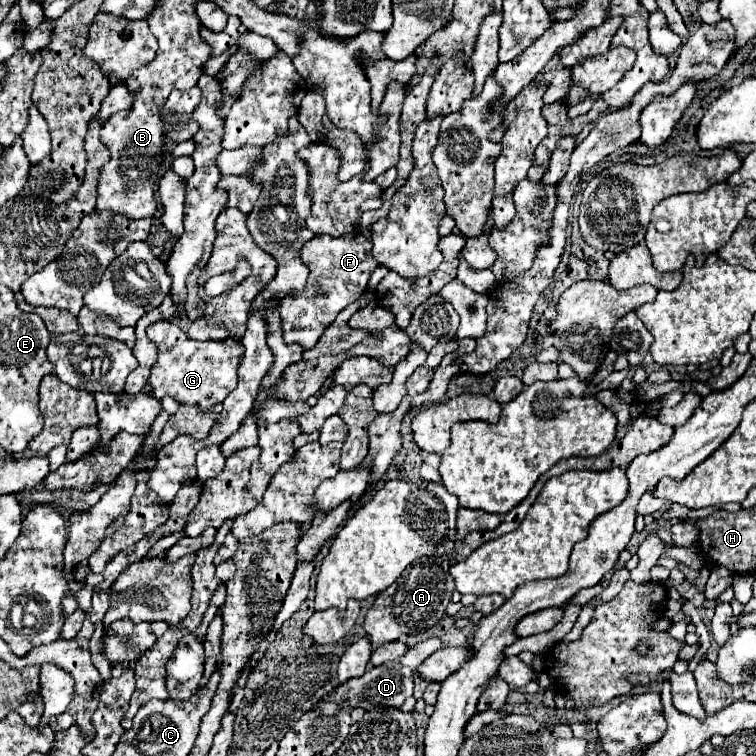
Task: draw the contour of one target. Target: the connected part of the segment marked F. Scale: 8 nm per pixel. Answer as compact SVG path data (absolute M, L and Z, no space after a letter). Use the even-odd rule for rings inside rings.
M360 232L332 238L332 236L316 236L302 248L302 260L310 268L308 284L302 292L288 294L280 302L280 316L282 316L282 330L286 342L298 342L306 350L314 348L322 332L336 320L338 312L348 304L356 302L368 284L368 278L376 270L374 256L370 254L372 242L362 236Z

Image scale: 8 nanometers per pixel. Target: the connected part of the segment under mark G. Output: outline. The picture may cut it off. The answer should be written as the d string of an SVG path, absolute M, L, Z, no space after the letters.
M160 320L152 326L148 326L148 332L160 332L156 338L162 340L158 344L158 360L152 366L152 372L148 379L148 384L154 388L156 398L172 396L180 404L190 404L190 406L200 406L200 408L210 408L214 404L220 404L236 386L238 382L238 364L242 360L242 344L236 340L224 340L224 342L198 342L186 338L186 332L174 322Z

